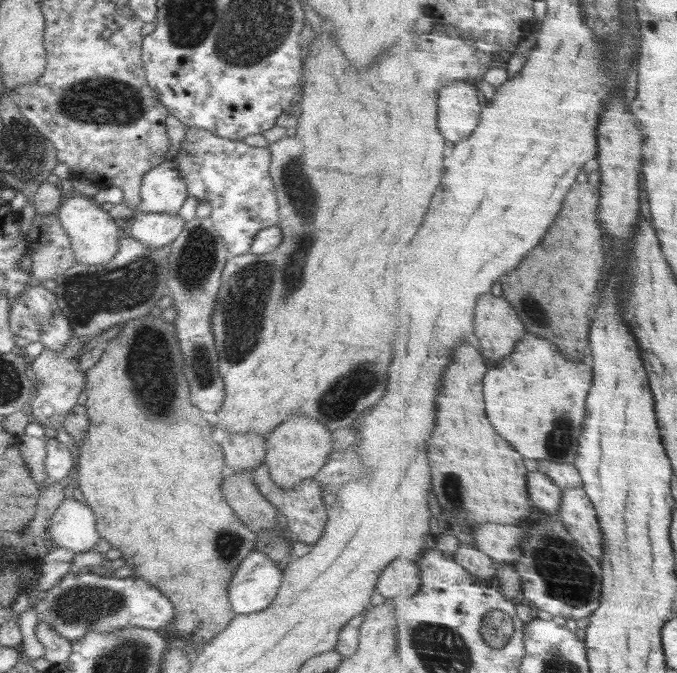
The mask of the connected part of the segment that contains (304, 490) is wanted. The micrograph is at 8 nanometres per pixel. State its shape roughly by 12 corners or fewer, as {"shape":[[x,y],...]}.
{"shape":[[262,462],[256,490],[287,520],[295,540],[312,546],[324,532],[327,507],[314,478],[292,490],[276,486]]}

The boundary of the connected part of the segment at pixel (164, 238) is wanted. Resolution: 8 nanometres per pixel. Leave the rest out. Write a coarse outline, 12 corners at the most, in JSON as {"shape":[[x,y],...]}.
{"shape":[[136,213],[129,236],[169,246],[185,220],[178,213]]}

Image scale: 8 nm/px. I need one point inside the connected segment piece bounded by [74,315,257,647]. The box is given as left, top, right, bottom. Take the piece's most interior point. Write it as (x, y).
(149, 469)

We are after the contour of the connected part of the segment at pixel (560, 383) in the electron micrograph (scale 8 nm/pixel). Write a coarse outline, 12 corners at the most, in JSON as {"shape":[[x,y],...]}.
{"shape":[[530,332],[488,374],[526,458],[575,464],[593,368]]}

